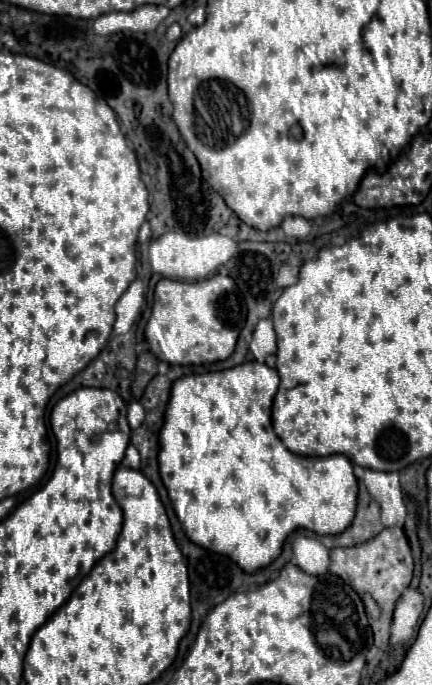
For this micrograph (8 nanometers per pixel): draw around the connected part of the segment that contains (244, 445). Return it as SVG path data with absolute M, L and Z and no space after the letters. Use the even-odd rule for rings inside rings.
M257 361L243 363L243 365L237 365L233 369L219 371L219 373L189 375L189 377L177 379L173 383L173 389L171 389L171 401L169 401L169 407L167 407L165 425L163 425L161 435L159 435L159 443L161 443L159 473L161 473L161 479L167 487L167 491L169 491L169 499L173 499L173 509L175 509L187 537L193 543L197 543L199 547L205 547L209 551L223 553L223 555L231 557L245 573L257 573L257 571L265 569L267 565L271 565L281 555L289 533L293 533L295 529L309 529L309 531L315 531L315 533L321 533L321 535L339 535L353 523L355 511L357 511L357 477L353 475L353 465L345 455L299 457L299 455L293 455L289 449L285 449L281 439L273 433L271 405L273 405L273 397L277 393L277 387L279 387L277 371L271 369L271 367L265 367Z

